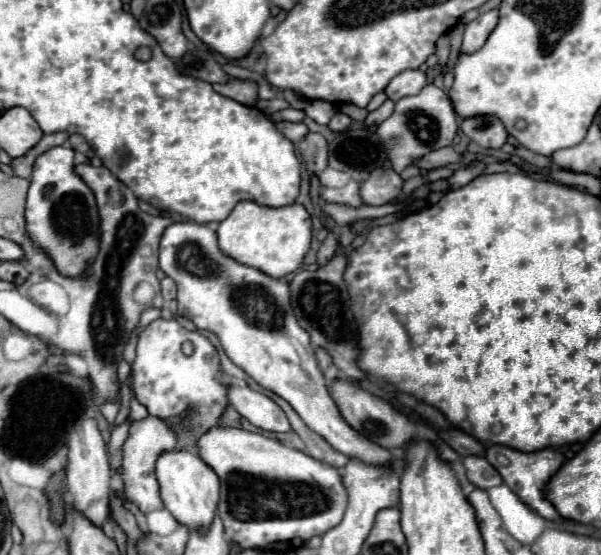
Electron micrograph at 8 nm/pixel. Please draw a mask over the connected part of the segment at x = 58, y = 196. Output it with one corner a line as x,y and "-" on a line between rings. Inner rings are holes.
53,146
35,160
25,220
27,234
51,256
61,274
81,276
93,262
99,252
99,214
95,196
73,170
73,148

